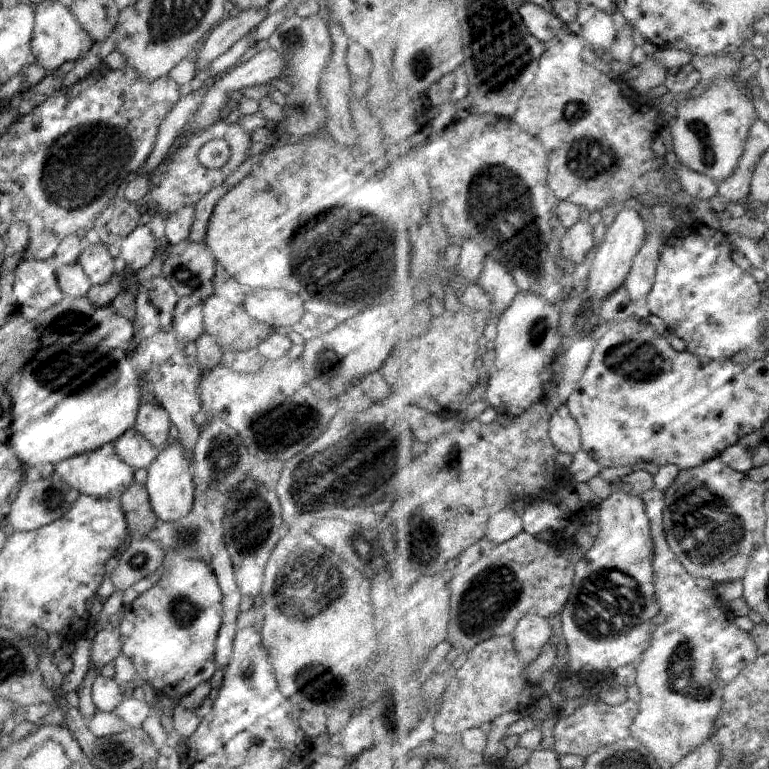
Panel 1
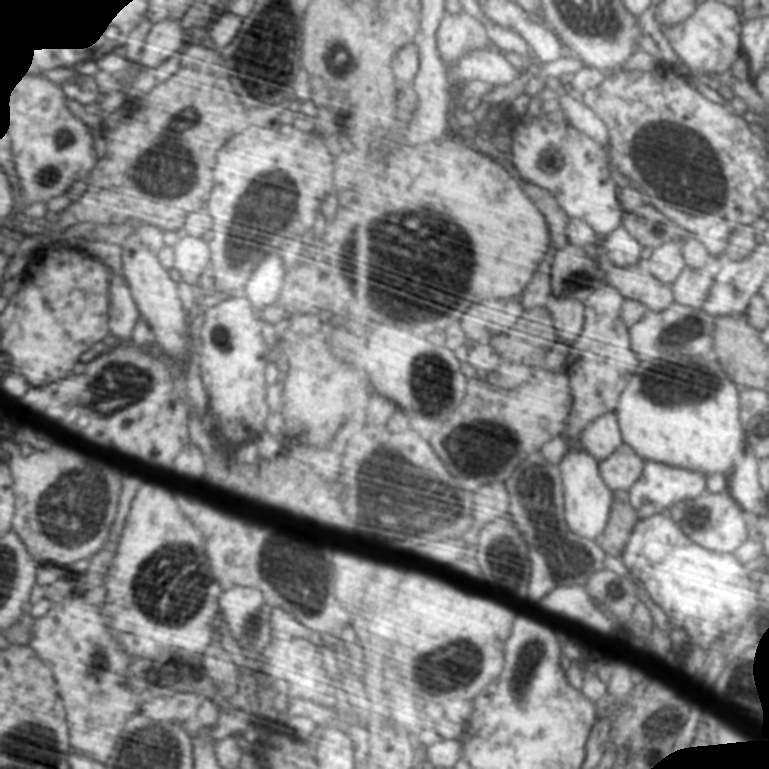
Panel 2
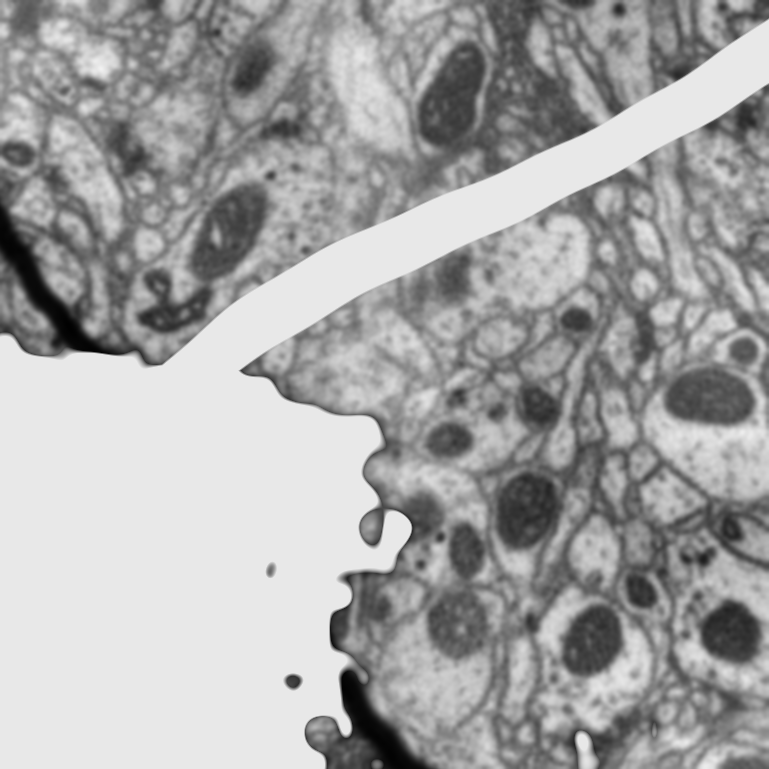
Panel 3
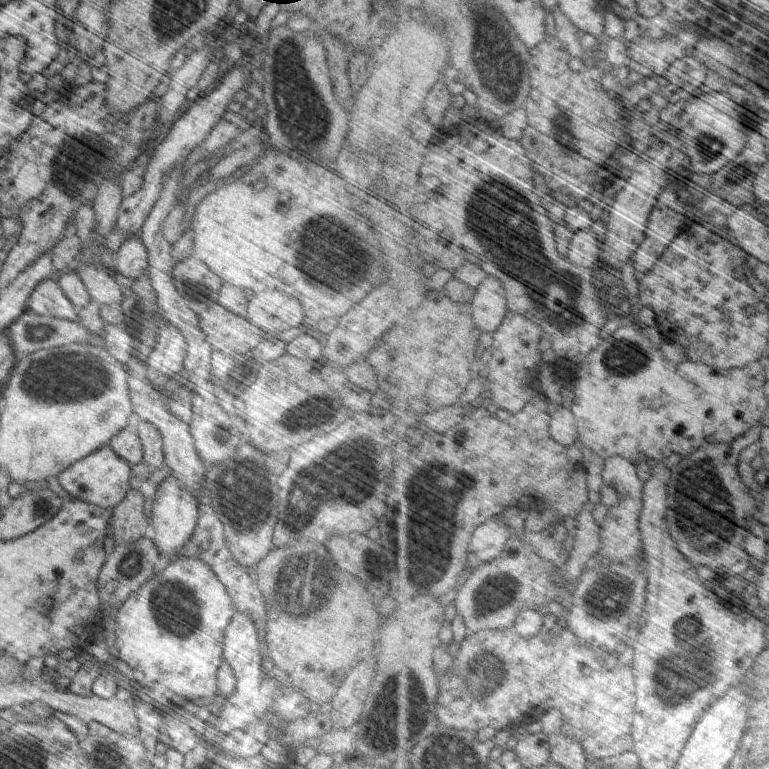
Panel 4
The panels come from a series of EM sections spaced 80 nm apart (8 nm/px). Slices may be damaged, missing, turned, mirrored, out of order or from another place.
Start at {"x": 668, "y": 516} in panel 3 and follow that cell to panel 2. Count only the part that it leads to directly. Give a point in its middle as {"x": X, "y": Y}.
{"x": 659, "y": 486}

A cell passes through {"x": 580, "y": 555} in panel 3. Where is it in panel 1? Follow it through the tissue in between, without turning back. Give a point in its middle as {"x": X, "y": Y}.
{"x": 169, "y": 483}

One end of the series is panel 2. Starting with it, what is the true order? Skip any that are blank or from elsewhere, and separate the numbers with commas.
2, 1, 4, 3

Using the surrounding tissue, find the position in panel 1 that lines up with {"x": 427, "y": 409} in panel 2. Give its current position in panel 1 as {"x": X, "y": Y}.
{"x": 332, "y": 389}

